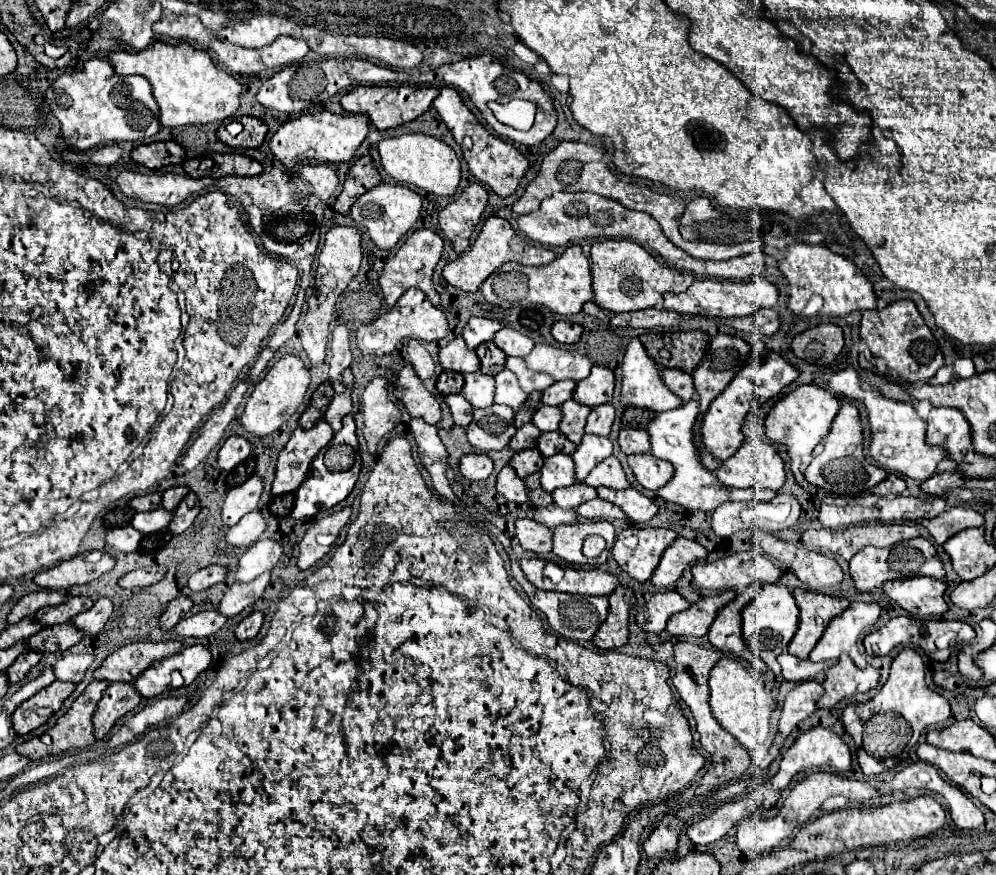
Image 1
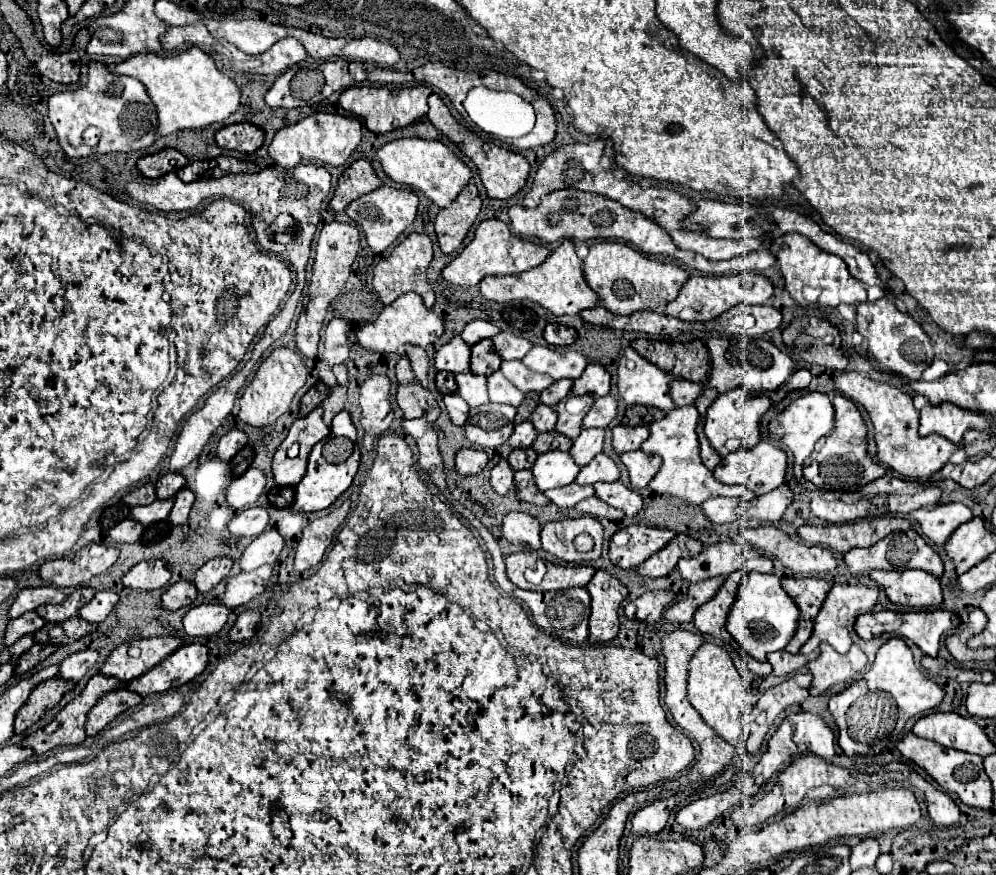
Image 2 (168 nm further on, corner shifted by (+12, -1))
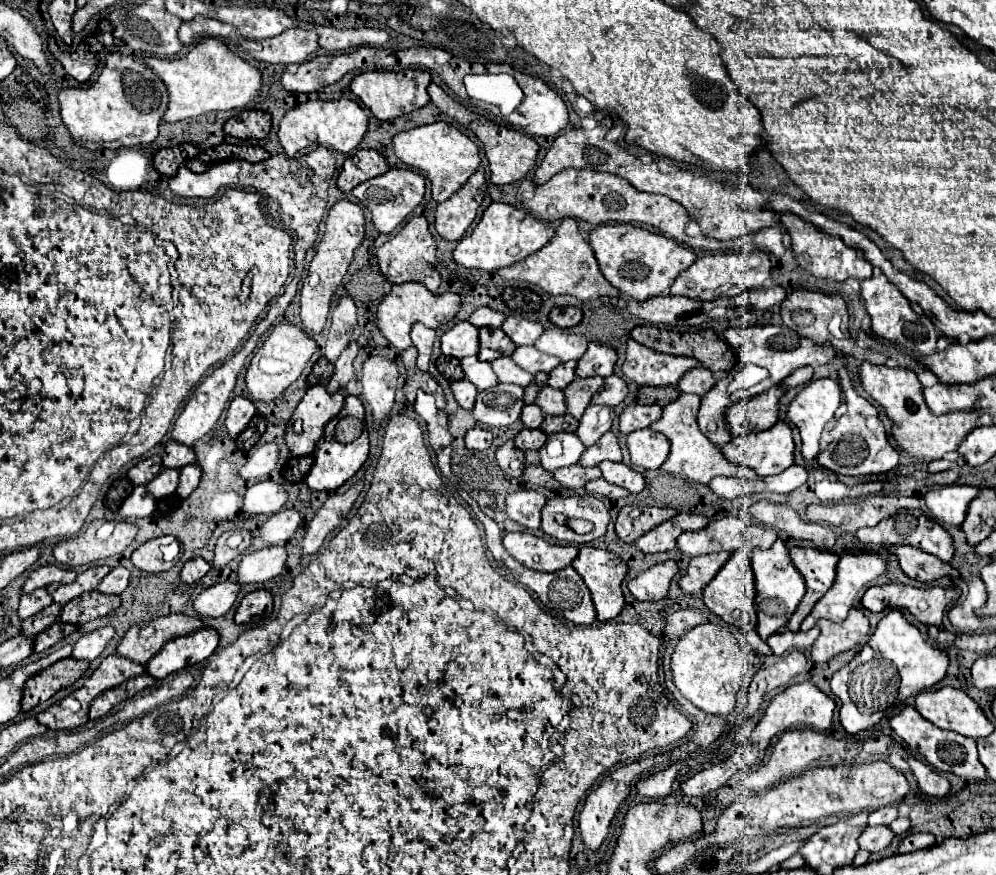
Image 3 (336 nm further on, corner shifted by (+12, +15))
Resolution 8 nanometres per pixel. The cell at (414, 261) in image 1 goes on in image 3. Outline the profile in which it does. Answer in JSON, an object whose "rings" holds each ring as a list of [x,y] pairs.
{"rings":[[[412,216],[406,226],[390,238],[386,244],[382,244],[376,252],[378,264],[382,274],[392,282],[392,284],[402,284],[402,282],[422,282],[430,292],[438,292],[440,286],[440,274],[434,270],[436,262],[436,242],[428,230],[428,222],[424,216]]]}

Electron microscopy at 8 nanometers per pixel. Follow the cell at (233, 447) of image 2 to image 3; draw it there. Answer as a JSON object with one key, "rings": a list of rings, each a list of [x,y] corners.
{"rings":[[[234,398],[230,402],[230,408],[228,408],[226,420],[224,420],[228,436],[236,438],[248,426],[248,422],[254,418],[254,414],[256,414],[254,404],[248,398]]]}

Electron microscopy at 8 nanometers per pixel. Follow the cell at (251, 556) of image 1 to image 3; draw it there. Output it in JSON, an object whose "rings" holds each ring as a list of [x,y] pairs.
{"rings":[[[284,508],[280,512],[276,512],[274,516],[270,516],[262,528],[260,528],[260,540],[266,546],[274,546],[274,544],[282,544],[286,542],[296,528],[300,526],[300,514],[292,508]]]}

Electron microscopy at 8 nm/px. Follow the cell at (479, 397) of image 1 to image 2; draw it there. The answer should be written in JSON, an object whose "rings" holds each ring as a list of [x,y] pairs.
{"rings":[[[472,372],[456,374],[458,394],[470,404],[470,406],[482,406],[488,404],[488,392],[486,392],[486,376],[478,376]]]}

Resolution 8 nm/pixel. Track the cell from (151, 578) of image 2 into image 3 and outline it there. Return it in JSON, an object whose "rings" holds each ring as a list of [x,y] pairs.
{"rings":[[[160,536],[160,538],[152,538],[148,542],[144,542],[140,548],[136,548],[130,556],[132,564],[144,572],[152,572],[152,574],[158,574],[158,572],[164,572],[164,570],[170,570],[176,560],[172,562],[166,562],[162,558],[162,552],[160,552],[160,546],[162,544],[170,544],[174,542],[174,536]]]}

